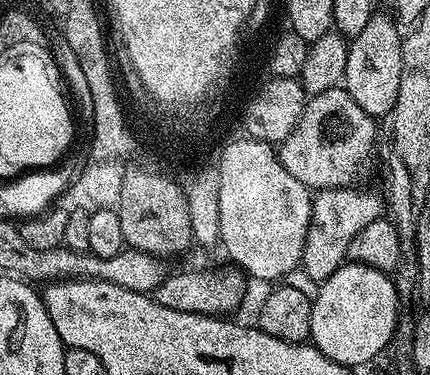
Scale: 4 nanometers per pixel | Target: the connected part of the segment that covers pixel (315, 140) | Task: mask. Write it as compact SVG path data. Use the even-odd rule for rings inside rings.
M342 86L322 90L305 103L298 126L279 145L280 161L310 190L359 185L376 148L376 124Z

